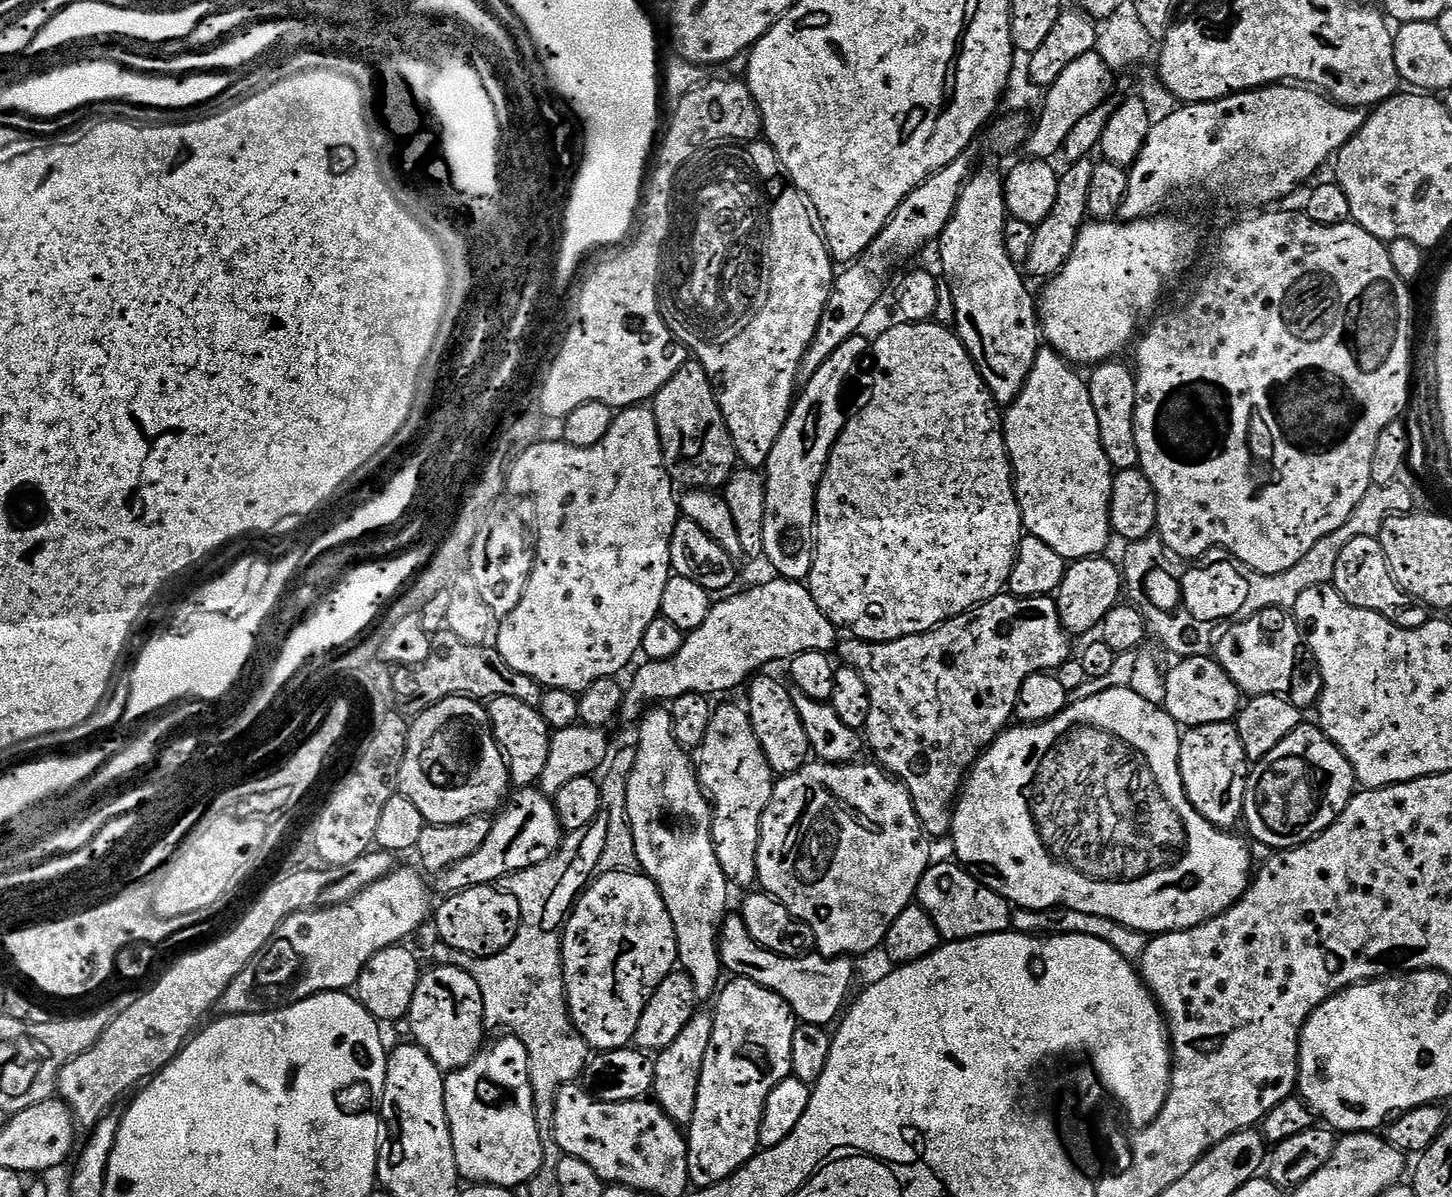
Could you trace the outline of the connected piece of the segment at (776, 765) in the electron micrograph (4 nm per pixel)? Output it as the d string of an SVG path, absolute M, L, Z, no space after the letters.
M760 674L747 685L748 704L746 711L752 719L754 734L760 740L762 750L768 759L768 765L777 777L794 774L799 768L803 768L810 760L810 749L806 730L802 726L802 718L798 718L798 710L792 701L792 692L789 685L775 680L772 676Z

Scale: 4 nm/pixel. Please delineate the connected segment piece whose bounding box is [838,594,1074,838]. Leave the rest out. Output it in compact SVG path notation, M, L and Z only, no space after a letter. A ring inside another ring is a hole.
M1001 594L969 612L952 617L937 628L931 628L929 632L919 632L917 636L888 640L884 644L848 638L845 644L843 641L839 645L838 653L844 659L841 661L862 674L870 690L867 747L868 744L872 747L877 756L873 757L880 767L907 788L920 826L929 837L949 835L952 809L969 771L984 749L1009 727L1026 678L1035 672L1055 673L1067 660L1073 659L1072 643L1073 637L1064 629L1052 596L1024 600L1021 596Z

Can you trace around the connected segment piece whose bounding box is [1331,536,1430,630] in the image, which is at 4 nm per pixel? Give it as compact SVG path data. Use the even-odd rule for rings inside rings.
M1377 537L1354 538L1354 542L1349 542L1342 549L1338 566L1334 566L1331 585L1338 590L1338 594L1342 594L1342 598L1350 606L1358 606L1362 610L1374 610L1374 614L1382 614L1386 622L1399 628L1414 630L1427 624L1430 619L1430 609L1421 600L1415 600L1410 594L1403 592L1392 577L1392 571L1386 562L1386 554Z

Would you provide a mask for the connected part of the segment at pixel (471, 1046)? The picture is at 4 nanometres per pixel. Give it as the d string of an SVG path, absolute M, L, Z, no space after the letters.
M449 964L432 966L429 972L427 969L421 975L414 990L414 1002L410 1002L407 1024L412 1031L411 1039L426 1050L430 1058L434 1058L441 1072L447 1074L466 1067L486 1044L484 1003L478 982L474 982L474 978L470 978L470 974L461 968Z

